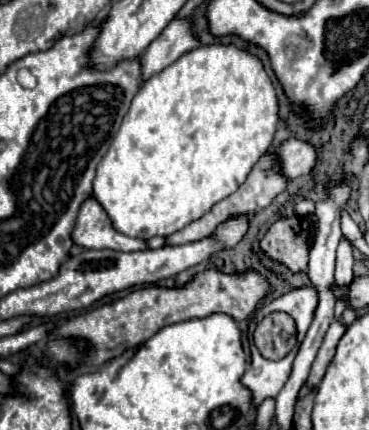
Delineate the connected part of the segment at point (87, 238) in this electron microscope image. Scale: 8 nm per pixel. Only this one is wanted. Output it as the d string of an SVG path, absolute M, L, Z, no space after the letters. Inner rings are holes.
M89 197L79 209L73 239L77 245L87 249L141 251L147 247L143 239L133 239L115 231L113 225L109 223L109 217L105 215L105 209L93 197Z

